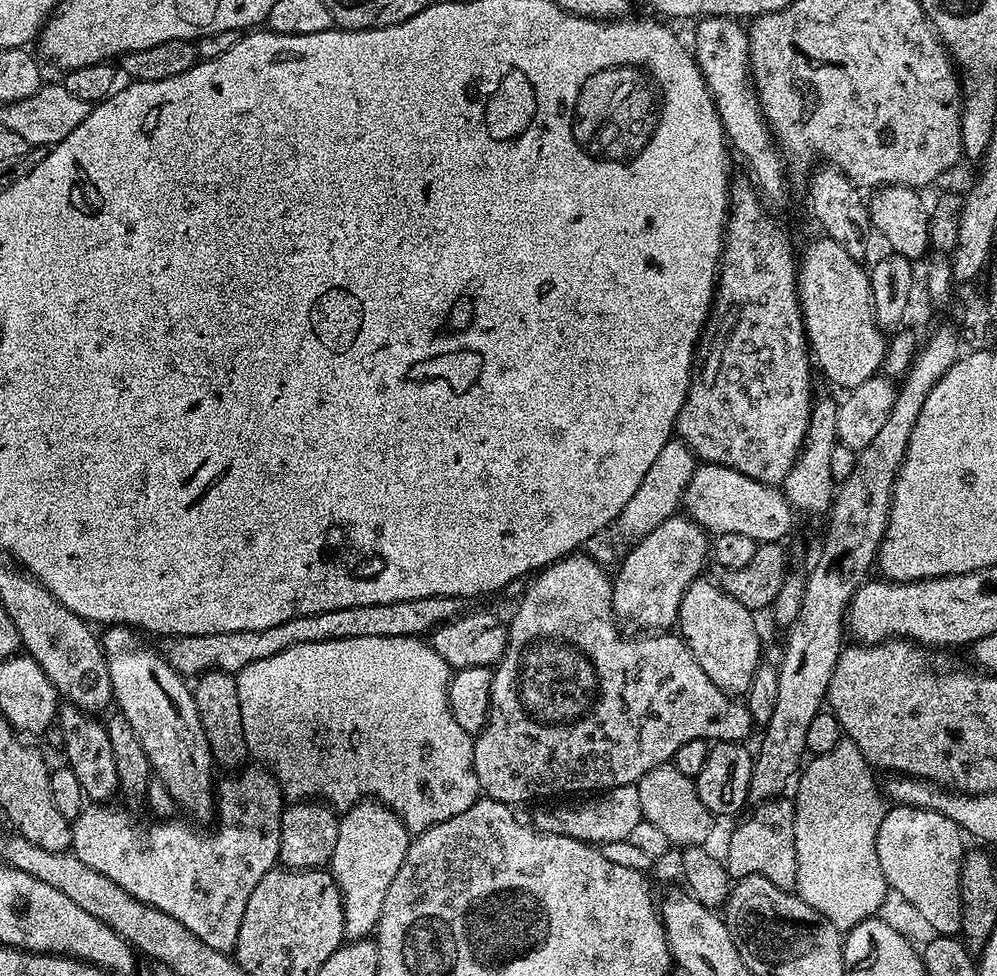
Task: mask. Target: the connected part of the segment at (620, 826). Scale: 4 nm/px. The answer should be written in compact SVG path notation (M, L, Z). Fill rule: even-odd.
M627 784L626 786L611 788L607 794L596 794L591 798L584 798L581 804L564 804L568 802L560 802L557 808L549 810L545 816L540 816L534 820L535 827L546 831L553 832L559 836L569 836L575 840L582 840L585 844L599 846L609 844L610 842L618 842L627 840L634 827L638 826L638 822L643 819L640 804L640 794L637 785Z

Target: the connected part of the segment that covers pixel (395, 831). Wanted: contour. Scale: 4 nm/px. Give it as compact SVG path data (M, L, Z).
M361 802L352 805L340 816L338 826L338 842L334 846L330 871L336 879L336 885L342 898L344 911L344 934L349 941L362 940L371 937L380 925L382 918L382 902L386 902L386 890L390 890L390 882L402 866L406 858L406 850L410 843L410 833L400 817L384 804L379 802Z

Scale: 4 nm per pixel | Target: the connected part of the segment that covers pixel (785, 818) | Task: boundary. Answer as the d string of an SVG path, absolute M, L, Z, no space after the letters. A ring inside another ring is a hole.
M777 798L757 803L753 808L756 809L752 813L749 811L743 817L745 820L733 830L728 840L728 857L723 857L723 864L733 881L761 876L779 888L795 889L798 878L795 803L788 798Z

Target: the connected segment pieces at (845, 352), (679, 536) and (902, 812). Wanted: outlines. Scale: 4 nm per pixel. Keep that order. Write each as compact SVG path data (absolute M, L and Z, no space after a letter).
M821 235L820 240L812 240L798 256L798 291L800 293L800 313L804 315L804 333L808 335L808 346L815 367L832 384L843 390L851 390L862 385L883 369L886 336L876 325L872 313L872 291L866 268L855 256L846 254L838 242Z
M687 515L672 516L662 526L650 530L646 538L635 541L628 553L623 553L612 581L612 608L621 621L629 620L640 630L668 630L680 618L680 607L686 590L694 581L701 579L704 563L710 560L710 536L704 529L689 520Z
M892 806L887 809L882 826L878 830L878 842L876 849L878 850L878 862L882 866L882 874L886 878L889 889L893 893L896 892L925 920L926 923L932 924L936 920L936 916L952 916L952 918L960 915L960 861L963 860L966 851L966 845L963 844L961 833L958 831L954 822L950 822L950 818L946 818L942 814L938 814L934 810L922 810L921 808L901 808L899 806Z

